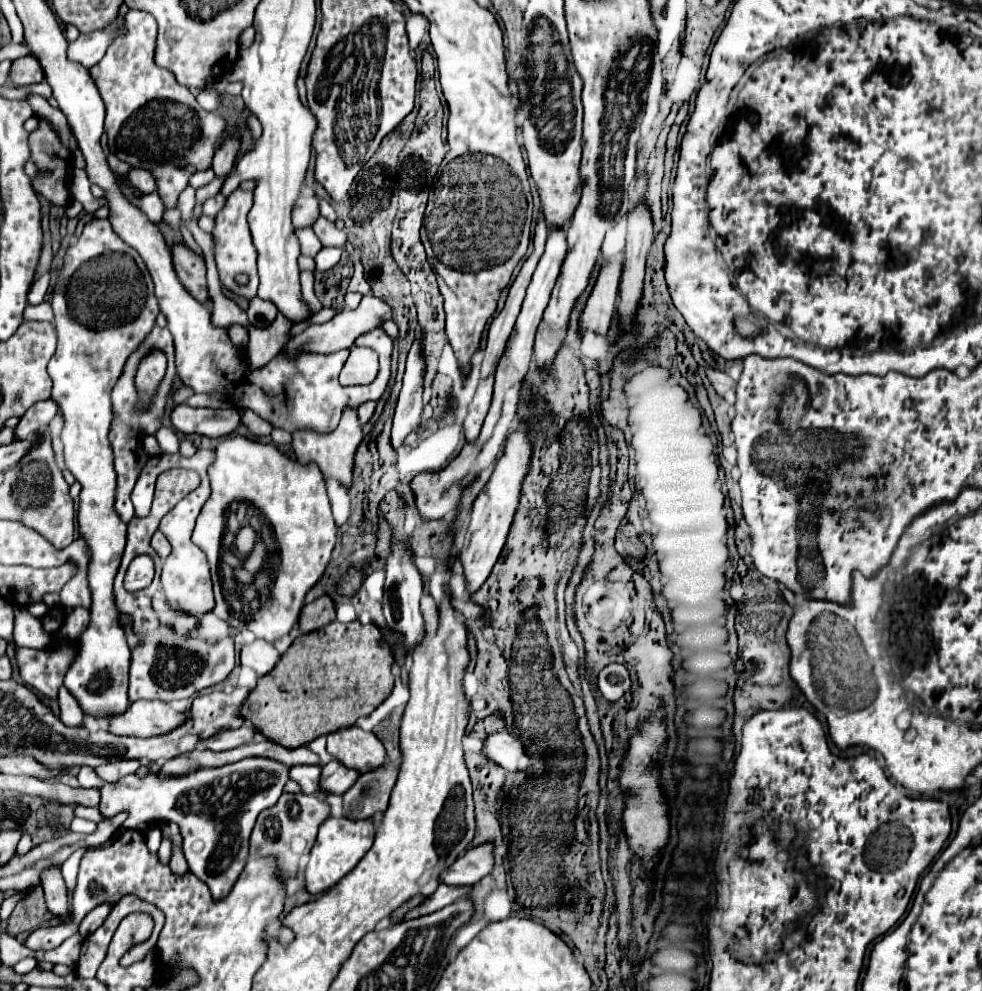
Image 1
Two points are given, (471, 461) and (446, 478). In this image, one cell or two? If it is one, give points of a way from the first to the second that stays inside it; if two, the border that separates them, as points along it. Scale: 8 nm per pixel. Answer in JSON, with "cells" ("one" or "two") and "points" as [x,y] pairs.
{"cells":"one","points":[[458,472]]}

